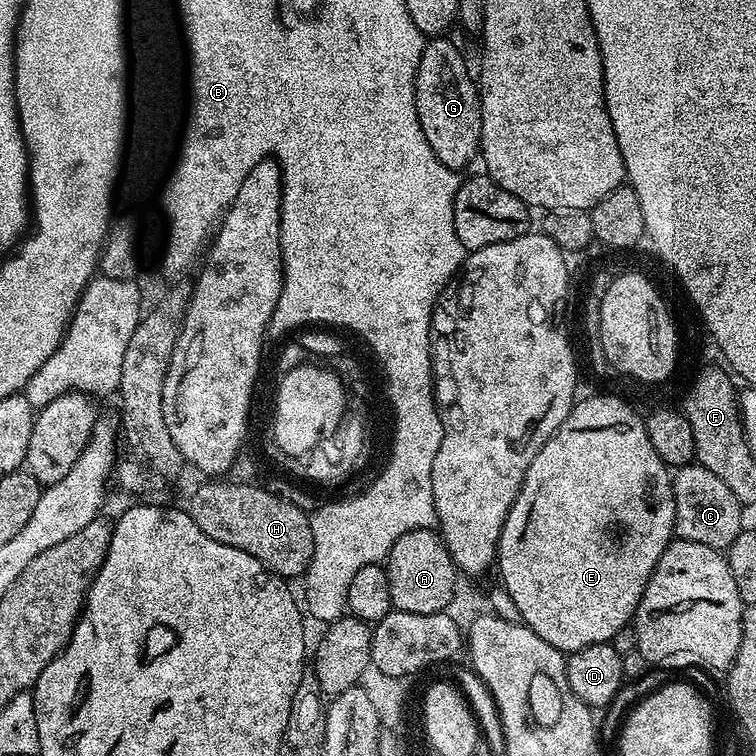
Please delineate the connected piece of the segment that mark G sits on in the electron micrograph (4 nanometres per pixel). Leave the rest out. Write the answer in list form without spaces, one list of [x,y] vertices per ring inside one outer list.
[[[432,38],[425,43],[416,71],[416,113],[438,162],[464,170],[480,151],[480,94],[463,54],[454,41],[444,39],[448,38]]]

